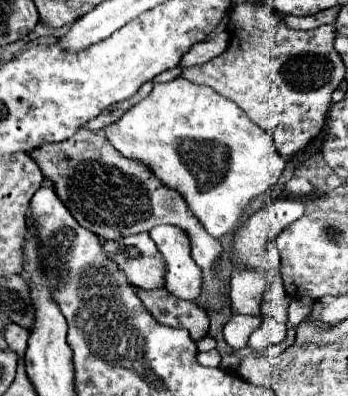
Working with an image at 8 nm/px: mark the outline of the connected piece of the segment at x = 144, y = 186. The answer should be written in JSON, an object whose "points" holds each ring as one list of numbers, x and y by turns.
{"points":[[90,129,76,131,66,141,42,145,32,151,32,157,40,165,44,177,54,181,54,189,72,217,104,241,118,241,164,223,184,229,192,241,192,259,204,273,204,289,200,297,202,309,212,311,222,307,220,293,224,293,224,285,214,279,214,263,222,253,220,241,206,233,182,195,158,181,150,169,138,161,126,159,110,145,104,133,94,133]]}

